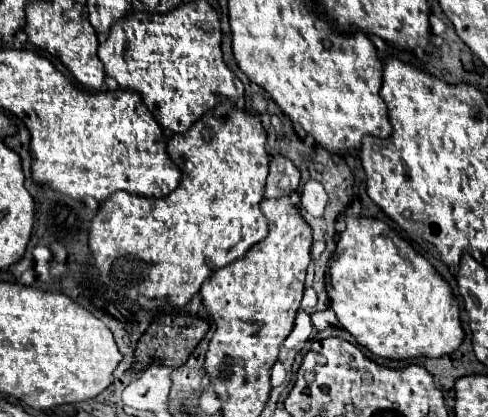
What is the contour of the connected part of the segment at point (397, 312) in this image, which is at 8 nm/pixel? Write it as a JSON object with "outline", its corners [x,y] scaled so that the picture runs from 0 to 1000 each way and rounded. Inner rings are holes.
{"outline":[[[709,520],[709,549],[672,626],[668,698],[697,779],[775,856],[902,856],[934,842],[951,813],[939,722],[922,683],[779,525]]]}

